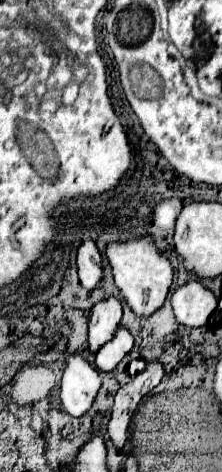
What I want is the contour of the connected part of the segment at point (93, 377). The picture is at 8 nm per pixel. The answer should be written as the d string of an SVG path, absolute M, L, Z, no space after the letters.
M70 355L60 383L60 399L64 409L72 417L82 417L92 407L100 387L102 379L98 371L92 369L82 355Z

